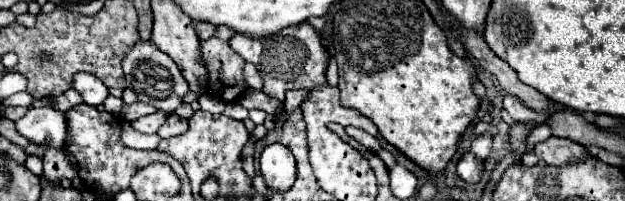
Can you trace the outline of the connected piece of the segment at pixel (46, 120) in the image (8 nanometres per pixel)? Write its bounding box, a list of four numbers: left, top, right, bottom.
[16,107,68,147]

